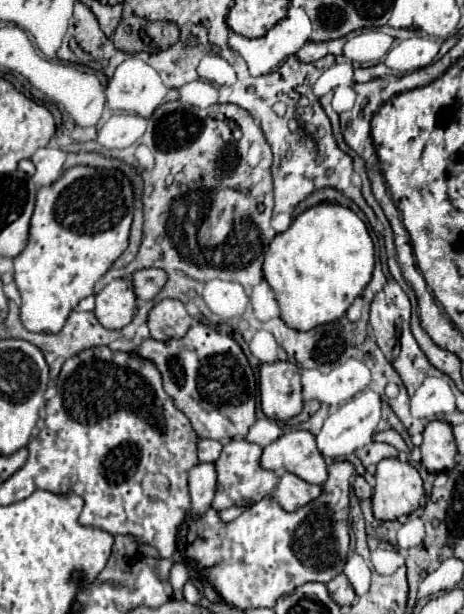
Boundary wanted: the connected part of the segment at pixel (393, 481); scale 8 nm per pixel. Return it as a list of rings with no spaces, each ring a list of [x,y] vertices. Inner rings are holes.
[[[384,458],[378,462],[372,510],[378,520],[396,520],[414,512],[424,496],[424,484],[410,462]]]

